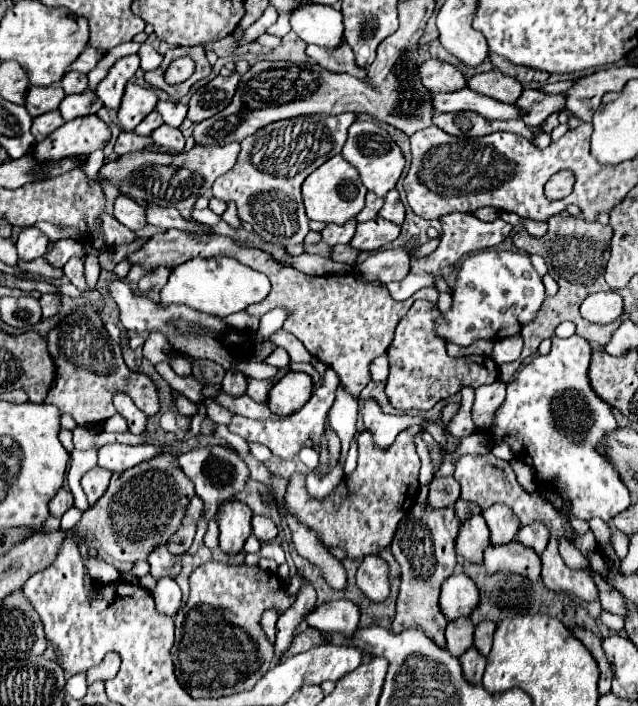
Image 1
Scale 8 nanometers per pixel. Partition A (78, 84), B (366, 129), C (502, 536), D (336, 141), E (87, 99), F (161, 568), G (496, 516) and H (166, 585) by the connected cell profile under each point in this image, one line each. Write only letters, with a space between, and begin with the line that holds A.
A
B
C G
D
E
F
H

